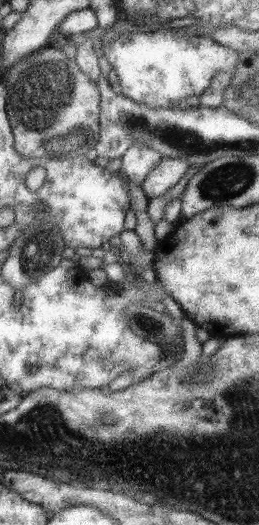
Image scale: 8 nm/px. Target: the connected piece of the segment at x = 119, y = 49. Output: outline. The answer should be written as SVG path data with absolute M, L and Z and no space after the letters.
M179 30L139 31L122 34L102 48L104 55L112 69L120 78L122 93L134 100L135 103L144 104L150 108L170 107L178 104L184 105L188 96L200 96L211 84L217 72L229 72L237 67L239 52L228 46L217 44L211 36L184 36Z

